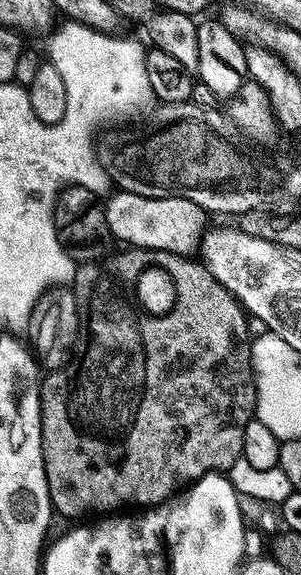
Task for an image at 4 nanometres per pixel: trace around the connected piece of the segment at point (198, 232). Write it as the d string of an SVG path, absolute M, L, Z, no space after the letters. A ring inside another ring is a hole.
M117 191L108 200L104 202L107 227L116 240L118 237L122 241L122 246L132 246L134 249L162 249L168 253L177 253L181 257L189 257L196 254L193 253L196 249L198 252L202 248L207 232L207 213L190 199L144 198L143 195Z

